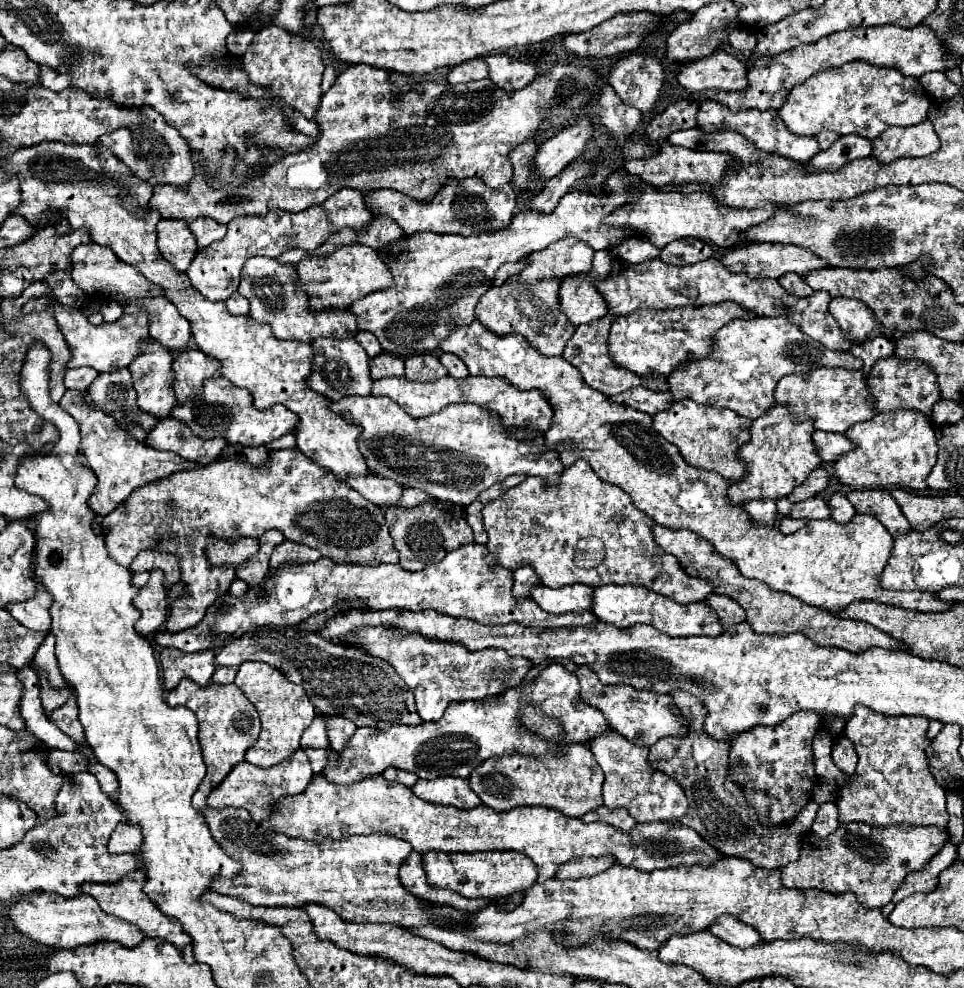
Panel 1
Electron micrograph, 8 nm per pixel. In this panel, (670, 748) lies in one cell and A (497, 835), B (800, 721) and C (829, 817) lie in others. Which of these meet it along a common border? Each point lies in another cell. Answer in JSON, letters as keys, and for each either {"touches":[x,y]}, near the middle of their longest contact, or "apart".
{"A":{"touches":[698,835]},"B":{"touches":[747,797]},"C":{"touches":[814,818]}}

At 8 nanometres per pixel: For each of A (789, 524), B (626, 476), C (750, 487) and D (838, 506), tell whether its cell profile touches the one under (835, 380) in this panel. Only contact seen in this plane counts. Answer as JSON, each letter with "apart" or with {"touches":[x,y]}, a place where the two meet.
{"A":"apart","B":"apart","C":{"touches":[795,417]},"D":"apart"}

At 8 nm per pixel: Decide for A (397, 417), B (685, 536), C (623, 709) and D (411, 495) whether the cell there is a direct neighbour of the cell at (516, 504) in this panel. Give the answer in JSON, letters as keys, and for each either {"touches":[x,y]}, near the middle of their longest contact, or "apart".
{"A":{"touches":[544,479]},"B":{"touches":[678,561]},"C":"apart","D":"apart"}

